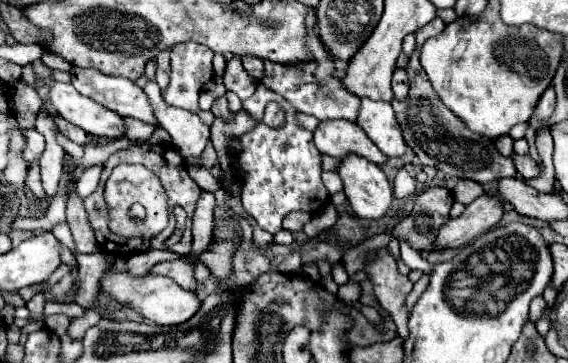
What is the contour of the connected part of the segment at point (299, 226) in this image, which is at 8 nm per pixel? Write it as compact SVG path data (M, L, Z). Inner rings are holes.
M291 212L291 214L287 214L285 216L285 220L283 220L283 228L285 230L291 230L291 232L295 232L295 230L303 230L303 226L309 222L313 218L313 214L311 212Z

